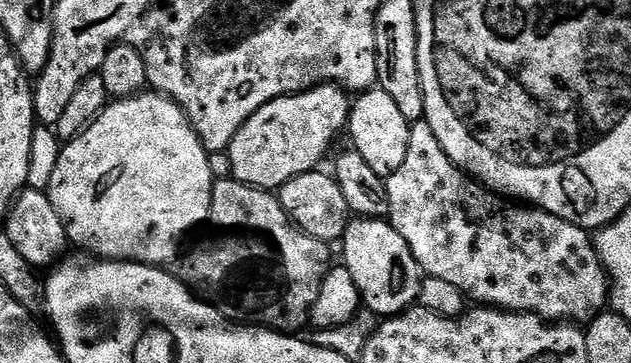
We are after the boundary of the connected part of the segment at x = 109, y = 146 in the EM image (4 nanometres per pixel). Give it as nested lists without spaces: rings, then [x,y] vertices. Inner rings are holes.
[[[143,93],[135,95],[132,99],[119,99],[111,102],[100,114],[94,118],[94,123],[84,133],[80,133],[71,143],[65,144],[59,153],[59,160],[52,171],[51,183],[48,194],[52,201],[52,209],[64,221],[67,240],[78,247],[83,247],[83,252],[97,257],[103,261],[117,261],[120,263],[148,263],[151,265],[169,265],[183,254],[187,246],[186,238],[205,224],[210,217],[210,206],[212,205],[212,189],[216,180],[212,177],[210,168],[210,157],[200,141],[200,137],[194,131],[194,127],[188,121],[188,117],[182,112],[182,108],[165,95],[157,93]]]

